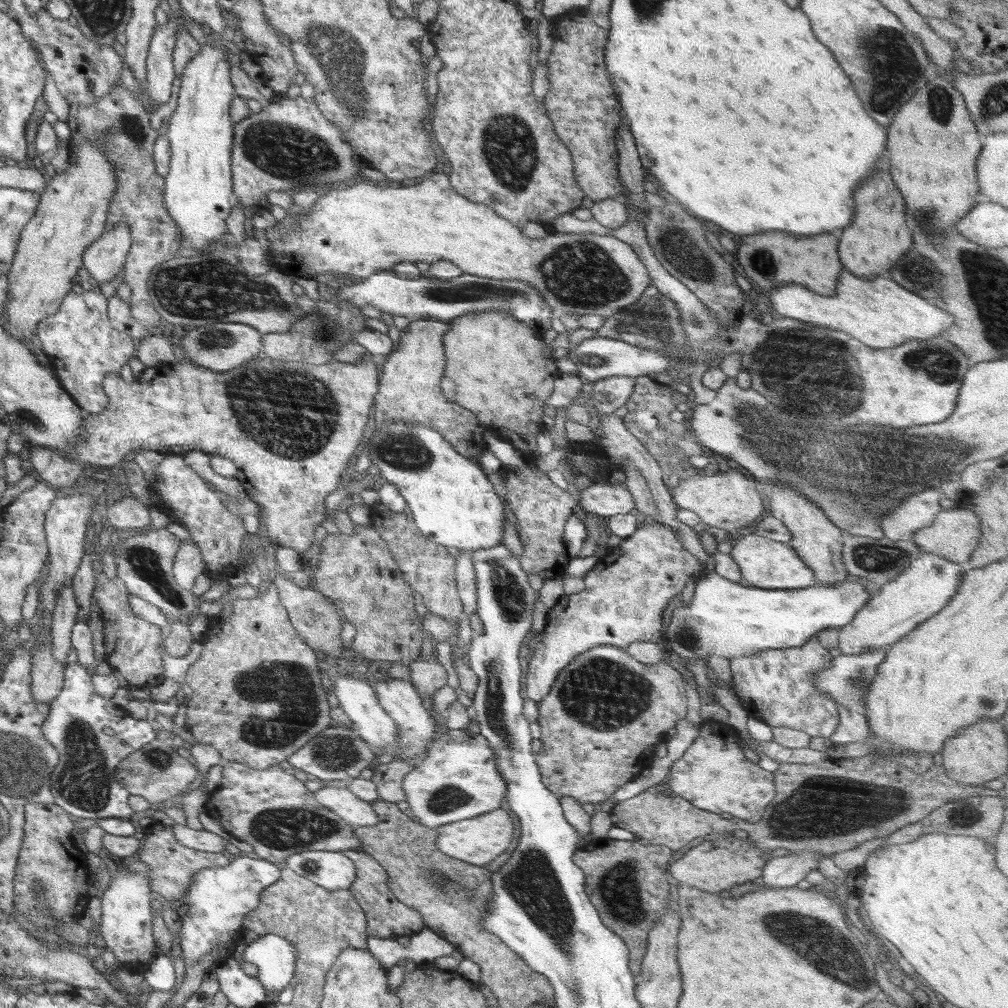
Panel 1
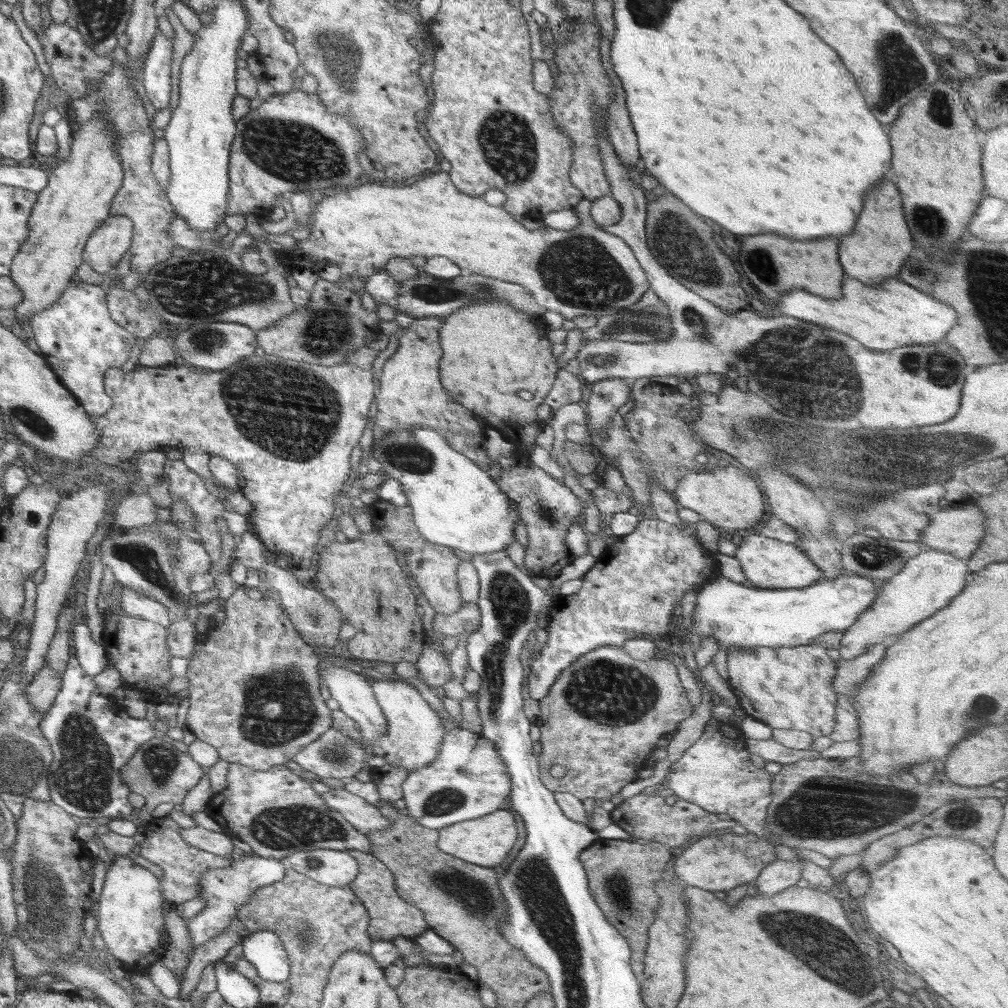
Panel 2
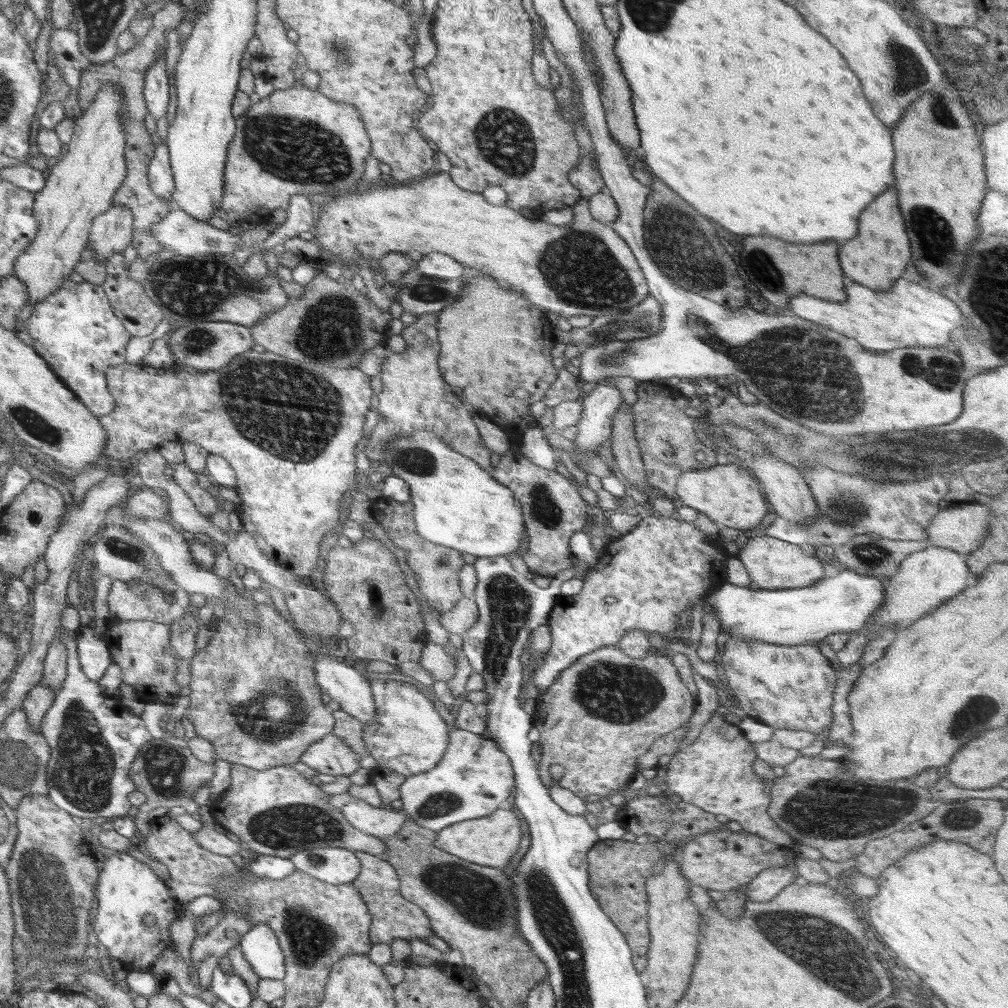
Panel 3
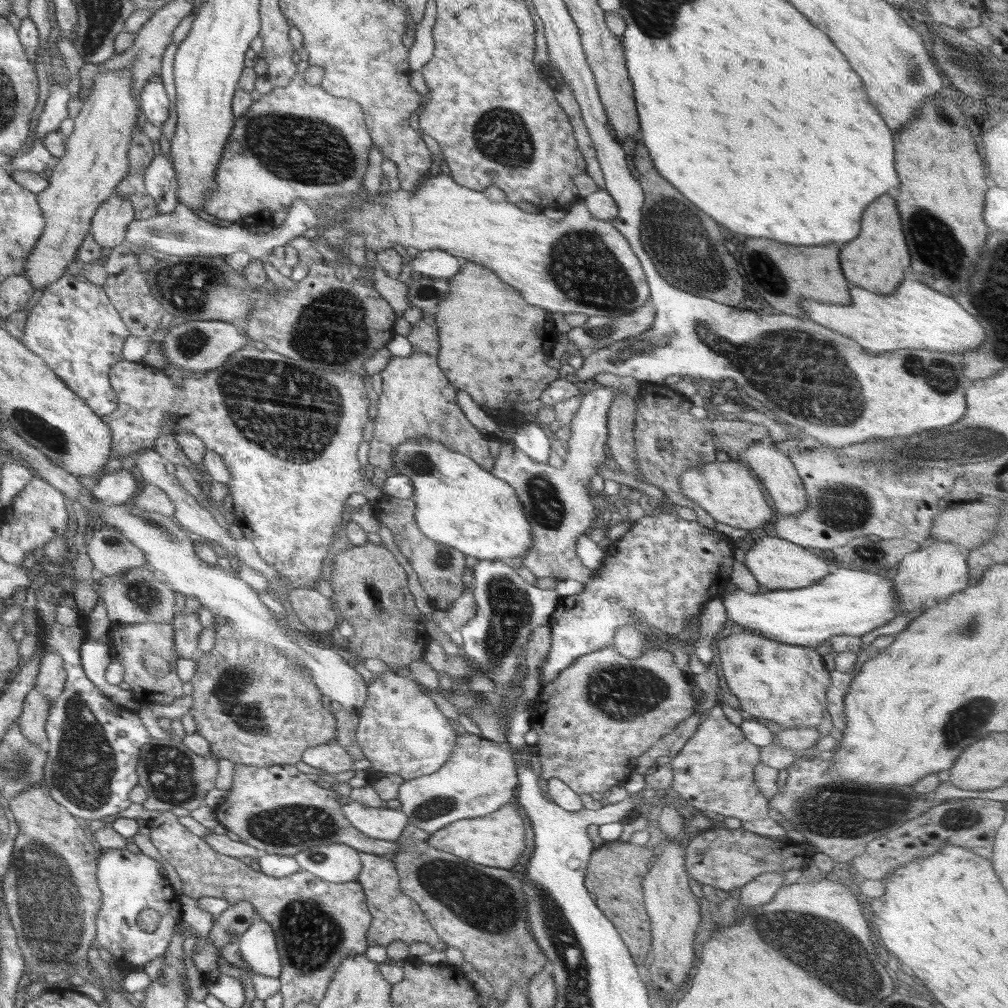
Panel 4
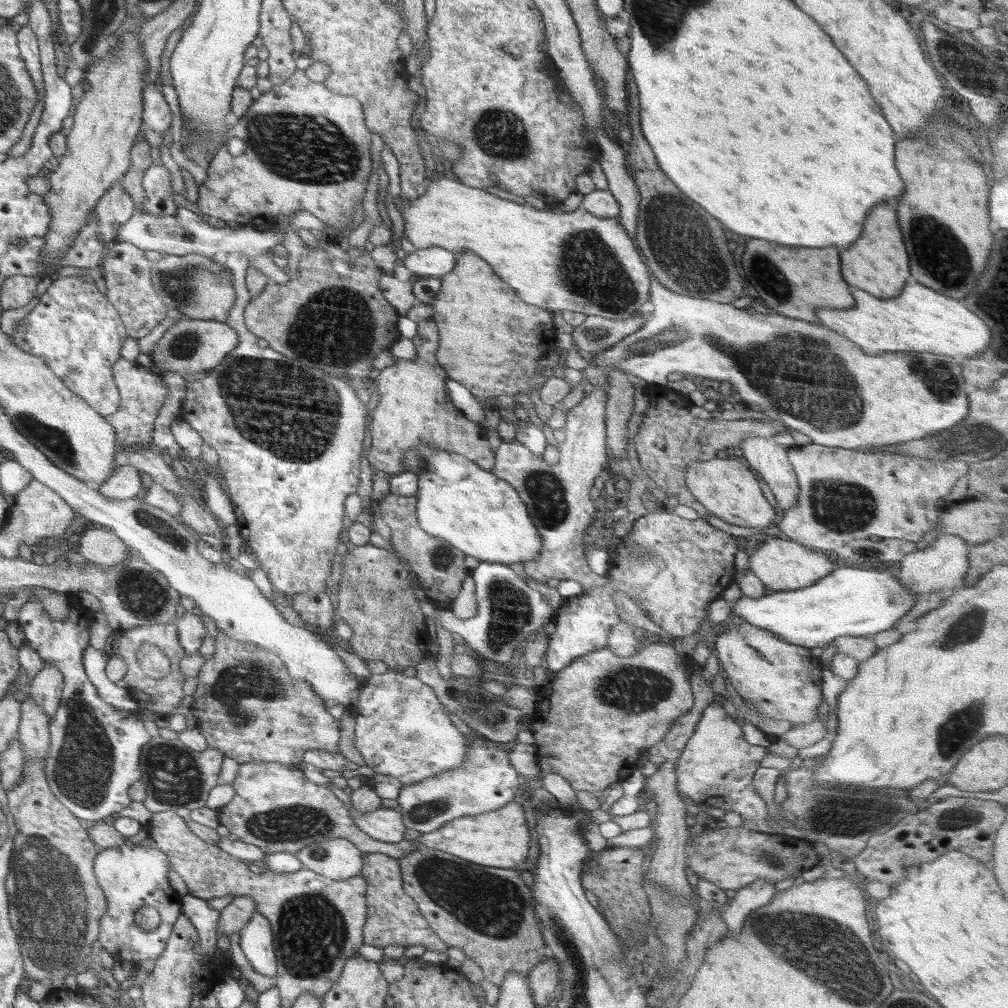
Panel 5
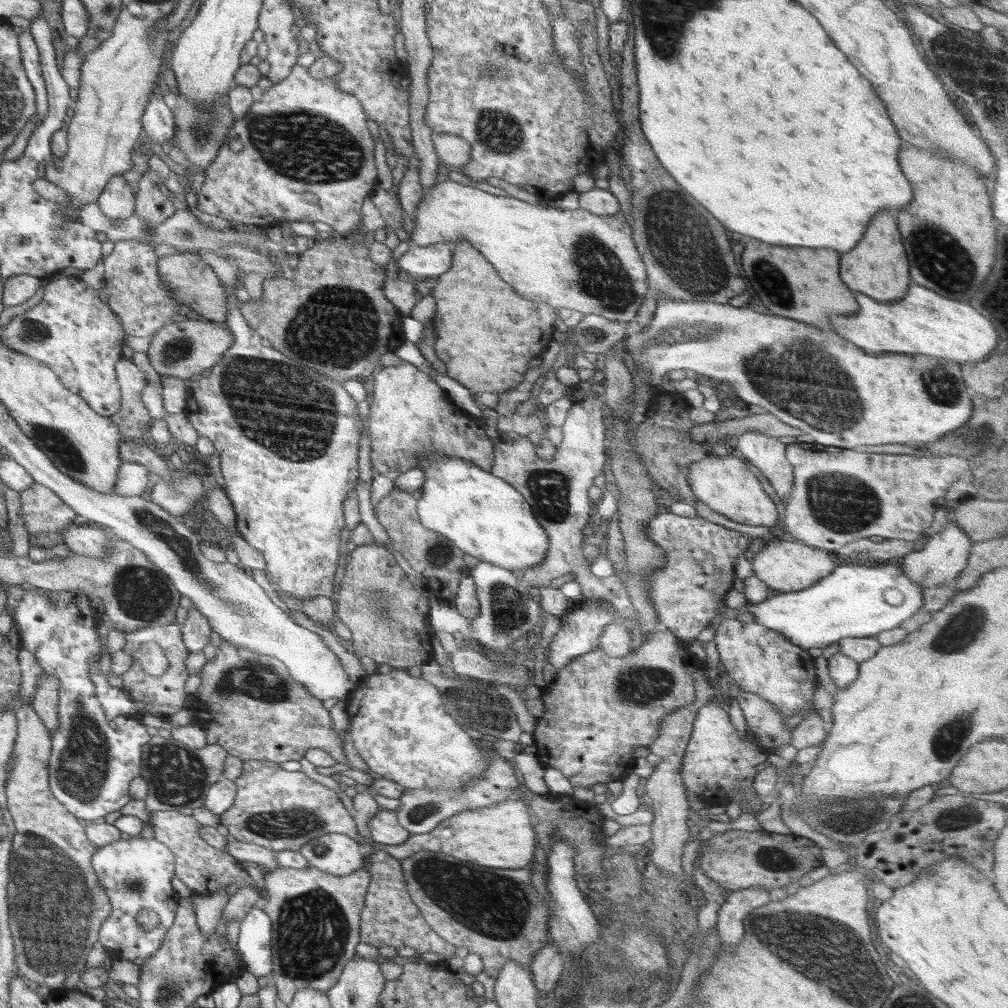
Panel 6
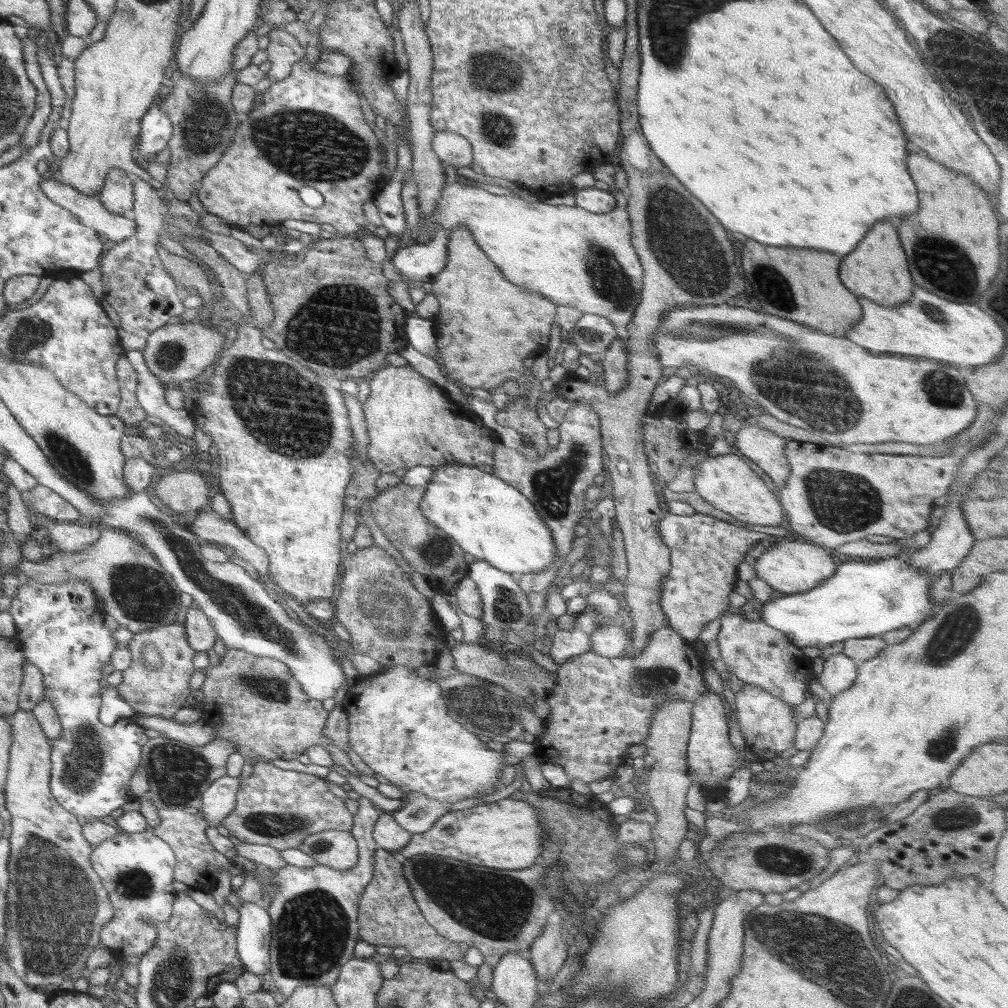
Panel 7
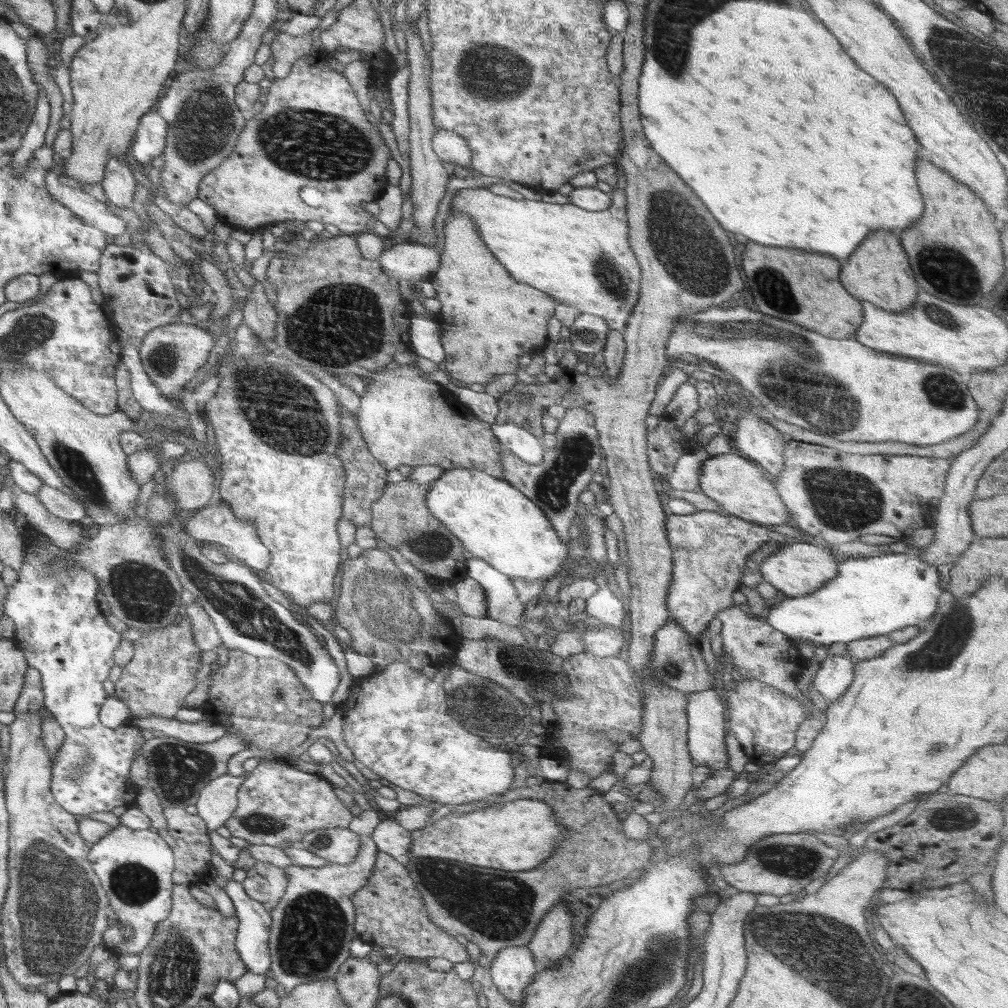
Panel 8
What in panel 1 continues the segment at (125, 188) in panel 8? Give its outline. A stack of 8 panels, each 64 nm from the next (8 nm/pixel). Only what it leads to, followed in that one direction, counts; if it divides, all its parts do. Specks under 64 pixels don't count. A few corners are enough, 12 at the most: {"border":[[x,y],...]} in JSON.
{"border":[[116,223],[86,247],[98,286],[123,270],[130,227]]}

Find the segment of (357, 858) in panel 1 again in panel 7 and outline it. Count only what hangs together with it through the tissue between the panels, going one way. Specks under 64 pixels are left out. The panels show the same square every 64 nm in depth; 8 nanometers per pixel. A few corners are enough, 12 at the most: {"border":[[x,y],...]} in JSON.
{"border":[[375,853],[359,940],[416,958],[463,960],[426,921],[402,859]]}

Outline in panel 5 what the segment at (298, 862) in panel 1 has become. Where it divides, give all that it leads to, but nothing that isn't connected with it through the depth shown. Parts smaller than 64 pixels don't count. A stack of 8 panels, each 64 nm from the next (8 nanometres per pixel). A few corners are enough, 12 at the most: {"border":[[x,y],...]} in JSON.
{"border":[[344,838],[297,853],[303,869],[331,880],[356,876],[362,852]]}

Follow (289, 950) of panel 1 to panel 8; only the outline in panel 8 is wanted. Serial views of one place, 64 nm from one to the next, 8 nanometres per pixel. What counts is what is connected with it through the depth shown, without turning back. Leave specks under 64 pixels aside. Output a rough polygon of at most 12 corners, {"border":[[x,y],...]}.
{"border":[[232,877],[239,927],[235,946],[247,970],[270,973],[268,907]]}

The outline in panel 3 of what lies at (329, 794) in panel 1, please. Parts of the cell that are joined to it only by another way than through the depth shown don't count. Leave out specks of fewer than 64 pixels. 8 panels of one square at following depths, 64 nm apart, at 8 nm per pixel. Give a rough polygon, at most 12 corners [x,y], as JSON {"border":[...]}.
{"border":[[349,792],[331,795],[353,828],[378,839],[409,820],[402,811],[370,806]]}

